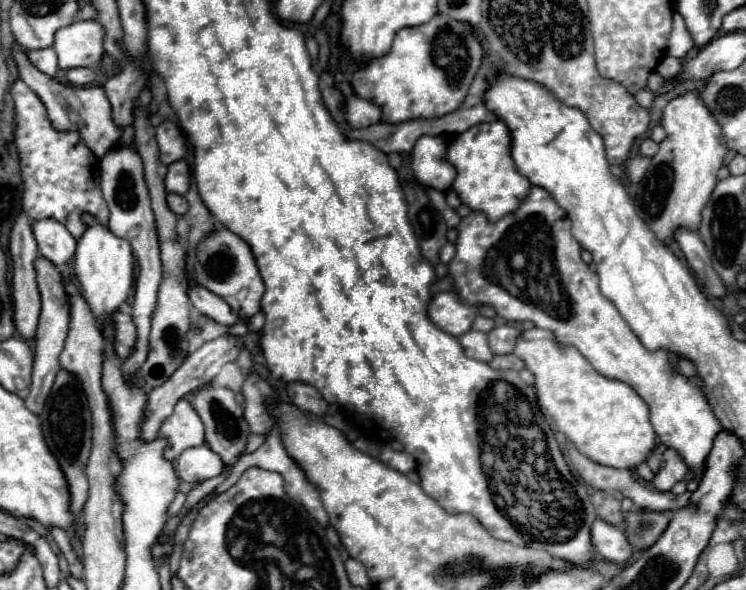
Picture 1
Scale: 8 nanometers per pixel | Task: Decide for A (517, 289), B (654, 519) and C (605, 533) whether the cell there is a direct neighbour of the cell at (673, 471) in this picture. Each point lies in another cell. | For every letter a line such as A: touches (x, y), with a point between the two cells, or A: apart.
A: touches (680, 456)
B: apart
C: apart

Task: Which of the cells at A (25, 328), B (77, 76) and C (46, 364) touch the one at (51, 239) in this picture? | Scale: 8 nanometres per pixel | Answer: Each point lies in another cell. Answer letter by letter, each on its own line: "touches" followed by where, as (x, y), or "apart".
A: touches (34, 238)
B: apart
C: touches (50, 261)

